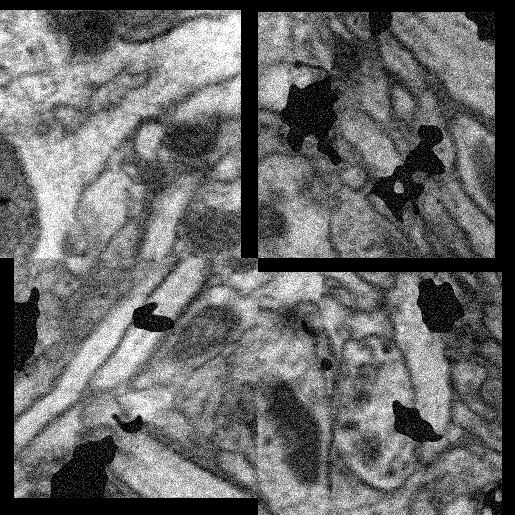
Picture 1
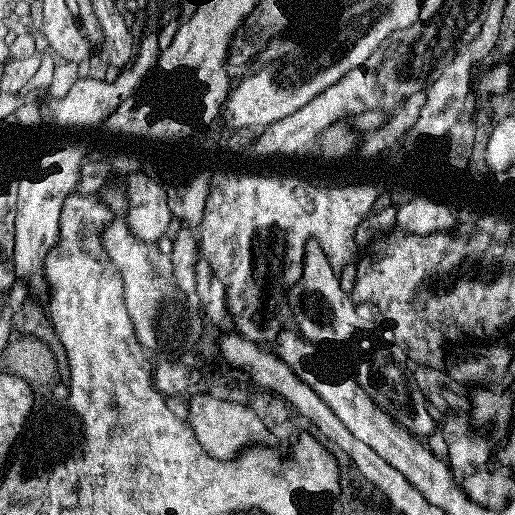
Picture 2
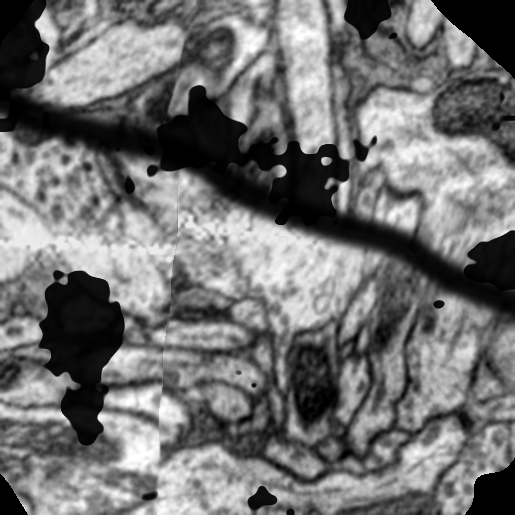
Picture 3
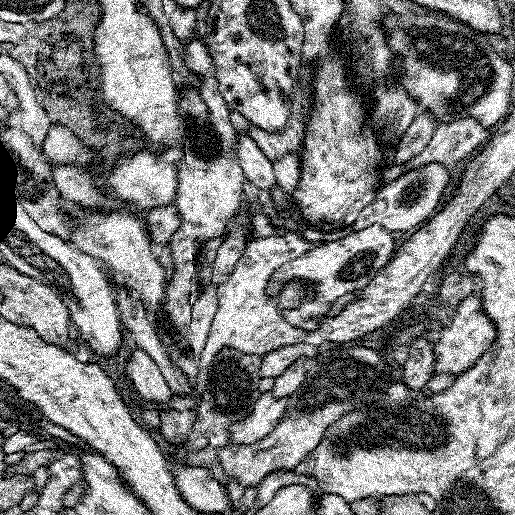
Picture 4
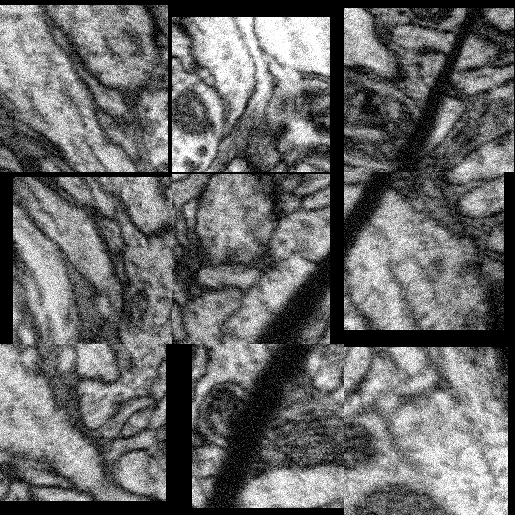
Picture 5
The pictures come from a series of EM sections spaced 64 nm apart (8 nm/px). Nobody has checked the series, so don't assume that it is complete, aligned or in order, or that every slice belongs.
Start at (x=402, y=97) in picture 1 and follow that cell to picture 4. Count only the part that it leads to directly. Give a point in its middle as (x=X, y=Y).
(x=147, y=377)

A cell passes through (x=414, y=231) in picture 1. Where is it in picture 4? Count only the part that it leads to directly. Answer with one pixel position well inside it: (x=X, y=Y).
(x=165, y=224)

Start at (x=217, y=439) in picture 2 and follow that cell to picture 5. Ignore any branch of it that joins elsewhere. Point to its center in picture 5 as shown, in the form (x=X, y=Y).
(x=348, y=354)

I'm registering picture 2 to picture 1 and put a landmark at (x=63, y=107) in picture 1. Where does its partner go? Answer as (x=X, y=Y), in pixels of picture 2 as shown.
(x=128, y=468)

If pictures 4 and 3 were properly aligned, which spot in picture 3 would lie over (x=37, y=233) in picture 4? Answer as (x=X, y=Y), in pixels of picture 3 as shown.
(x=18, y=410)

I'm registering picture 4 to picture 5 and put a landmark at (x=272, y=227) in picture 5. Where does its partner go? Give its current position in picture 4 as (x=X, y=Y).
(x=361, y=205)

